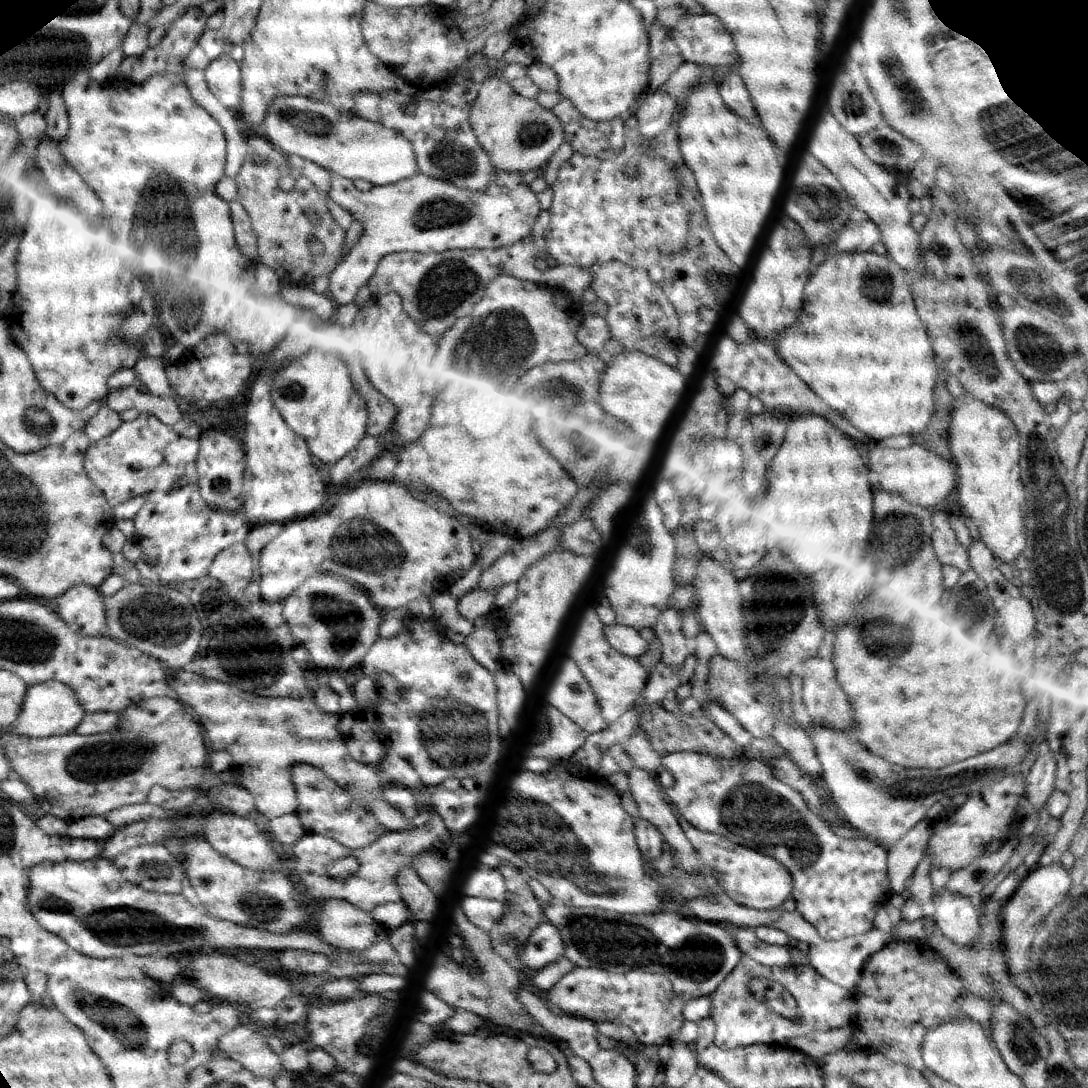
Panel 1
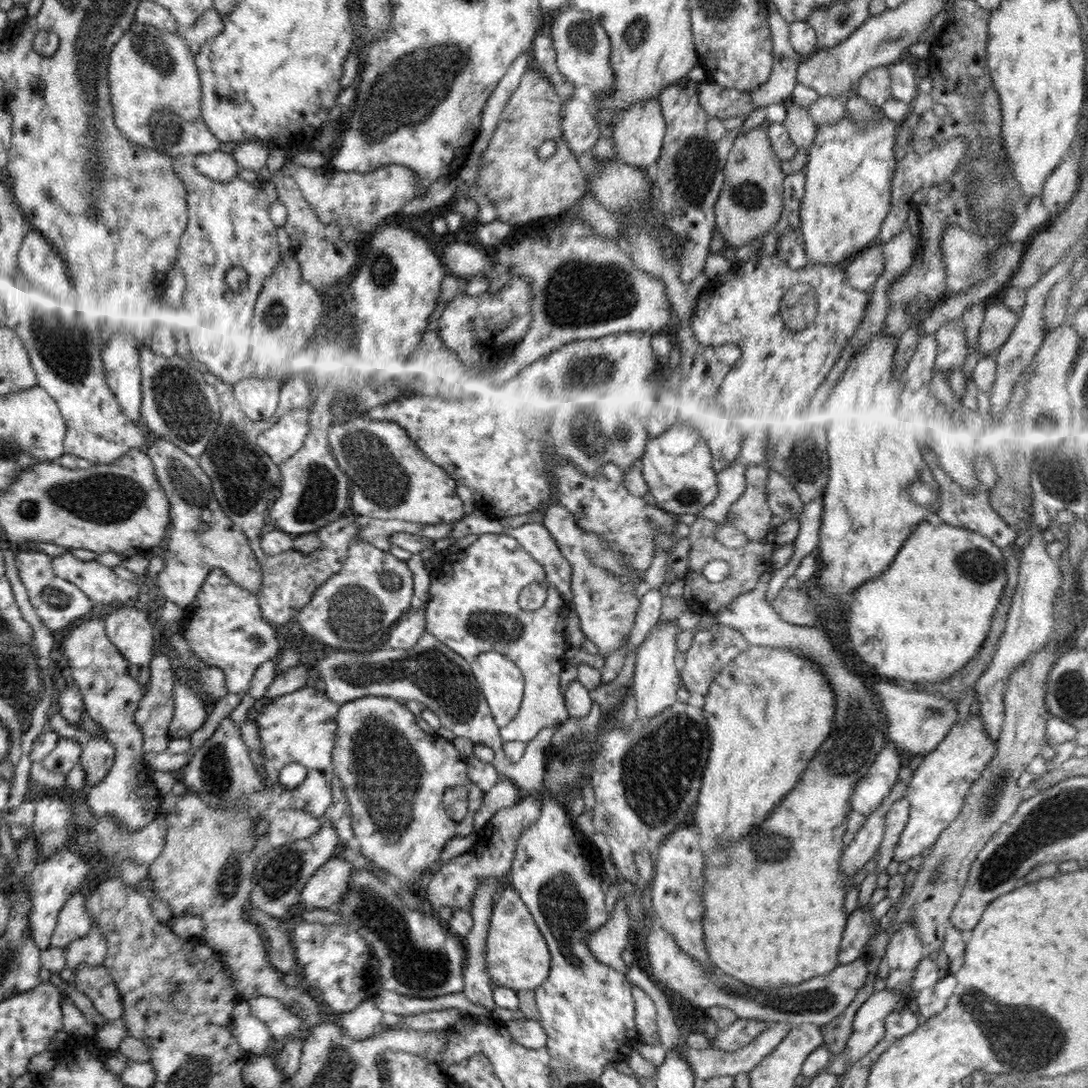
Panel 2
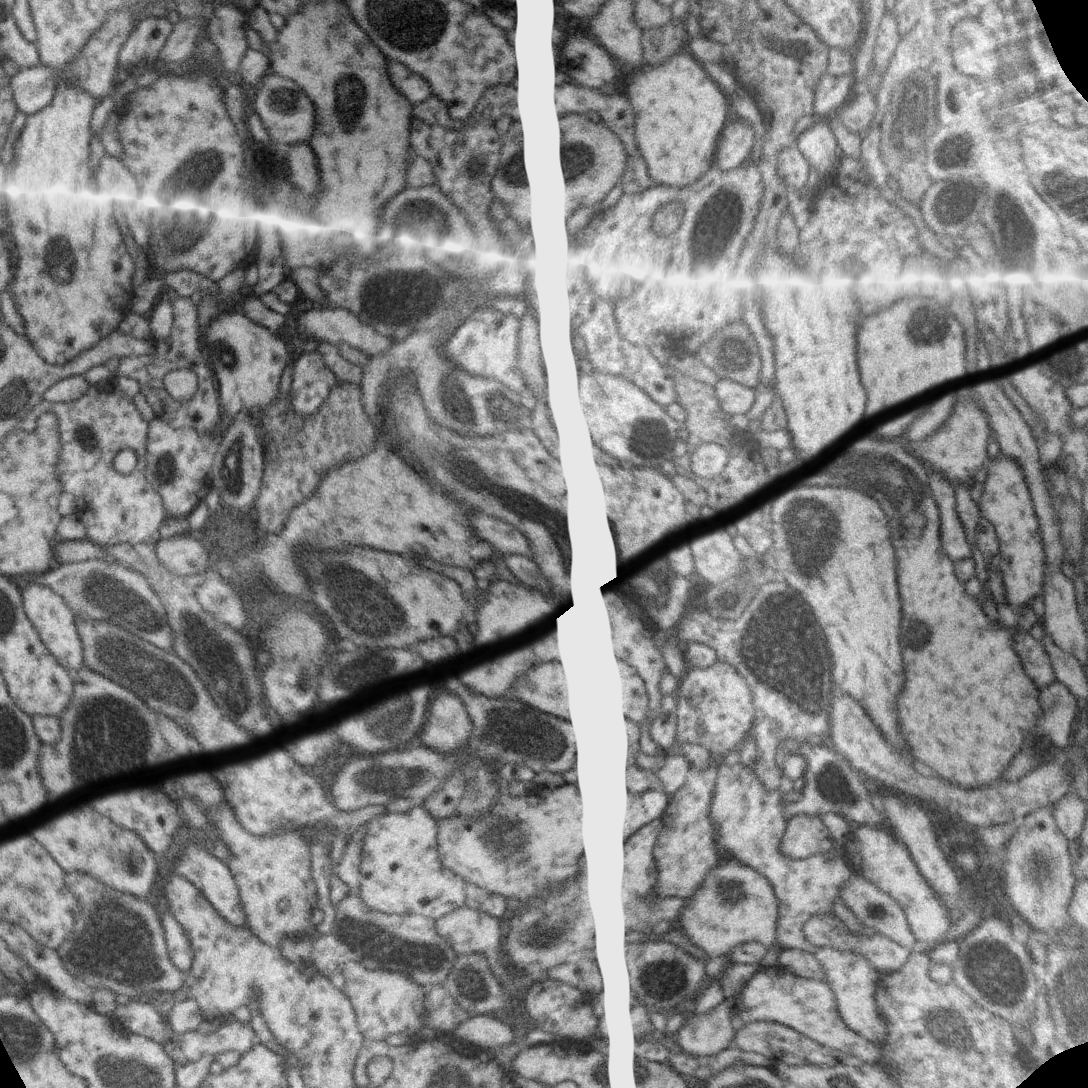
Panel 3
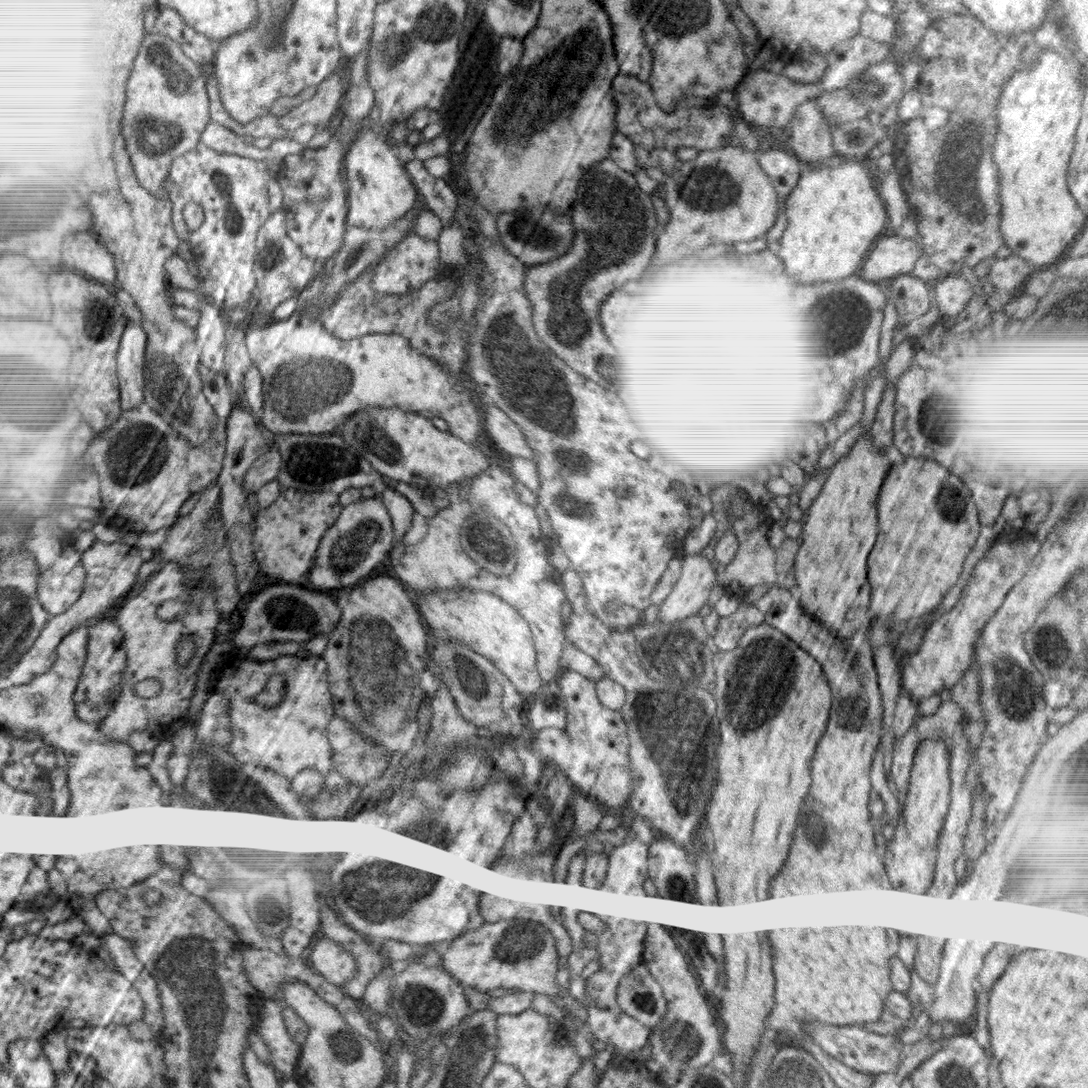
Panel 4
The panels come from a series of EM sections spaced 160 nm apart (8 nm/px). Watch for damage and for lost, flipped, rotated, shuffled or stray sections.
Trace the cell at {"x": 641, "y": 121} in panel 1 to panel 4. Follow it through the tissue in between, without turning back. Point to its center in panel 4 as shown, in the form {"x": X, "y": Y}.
{"x": 894, "y": 256}

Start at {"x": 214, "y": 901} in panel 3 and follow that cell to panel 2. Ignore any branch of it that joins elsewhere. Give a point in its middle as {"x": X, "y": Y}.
{"x": 128, "y": 628}

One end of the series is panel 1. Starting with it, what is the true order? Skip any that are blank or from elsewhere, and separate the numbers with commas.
1, 2, 3, 4

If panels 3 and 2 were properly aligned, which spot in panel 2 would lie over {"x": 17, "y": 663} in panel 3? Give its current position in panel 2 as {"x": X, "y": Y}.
{"x": 70, "y": 416}

